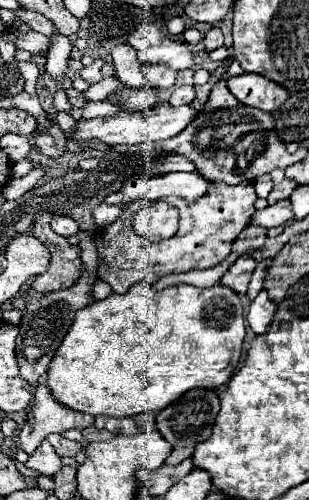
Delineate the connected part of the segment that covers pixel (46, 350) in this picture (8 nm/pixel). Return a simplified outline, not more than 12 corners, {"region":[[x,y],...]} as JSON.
{"region":[[78,232],[82,278],[30,298],[18,324],[16,358],[32,386],[92,302],[94,236]]}

